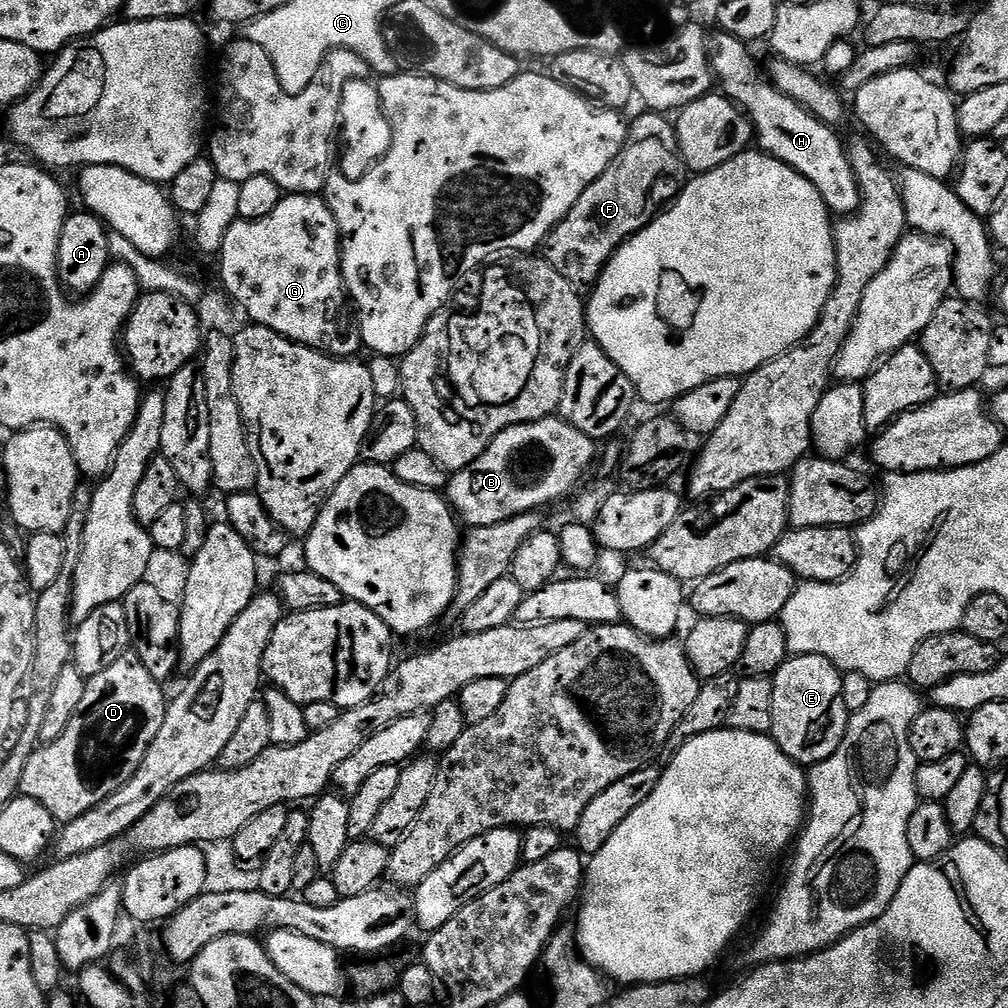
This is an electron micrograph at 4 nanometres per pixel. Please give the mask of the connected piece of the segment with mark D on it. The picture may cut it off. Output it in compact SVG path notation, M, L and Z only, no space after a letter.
M134 654L120 656L102 674L91 677L70 726L57 740L30 754L20 792L46 806L58 822L82 818L86 810L94 810L98 802L110 798L114 790L134 778L150 742L162 730L169 701L166 696L164 700L160 688L161 681L150 678L150 670Z

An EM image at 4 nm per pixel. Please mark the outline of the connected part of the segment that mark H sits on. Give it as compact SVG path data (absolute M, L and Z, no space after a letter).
M717 31L715 35L706 44L708 59L712 61L712 75L719 87L720 84L724 87L721 88L723 95L744 109L751 120L759 151L786 162L786 166L805 176L816 187L818 194L822 194L833 217L851 216L860 207L860 187L845 141L840 141L836 133L839 131L769 83L745 41L734 38L729 32Z

